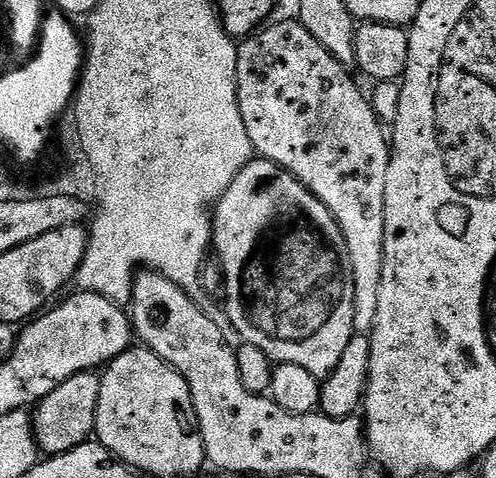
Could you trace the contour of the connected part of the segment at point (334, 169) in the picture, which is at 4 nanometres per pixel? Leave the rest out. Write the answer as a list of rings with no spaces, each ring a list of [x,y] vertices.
[[[293,18],[286,19],[283,23],[271,22],[263,26],[257,33],[243,38],[238,43],[238,60],[236,61],[236,81],[238,82],[238,104],[240,105],[240,117],[244,117],[244,129],[248,129],[248,137],[252,141],[255,152],[261,158],[270,163],[275,163],[283,171],[297,177],[305,187],[313,193],[325,207],[330,210],[332,217],[342,230],[342,236],[346,242],[346,258],[350,265],[350,276],[354,279],[354,329],[357,334],[369,335],[376,321],[376,304],[380,301],[380,277],[384,265],[384,184],[388,181],[388,165],[390,164],[391,144],[388,142],[388,135],[384,132],[384,125],[376,117],[370,100],[365,90],[354,84],[354,79],[349,75],[347,64],[336,61],[304,25]]]

